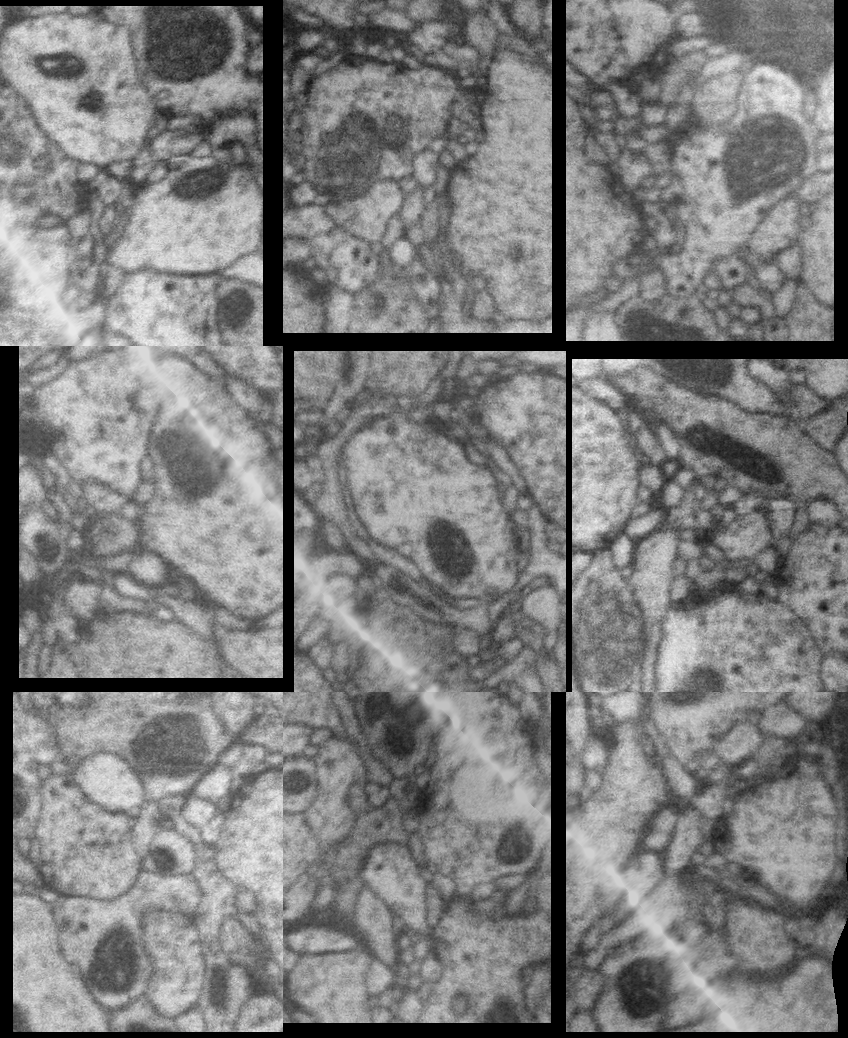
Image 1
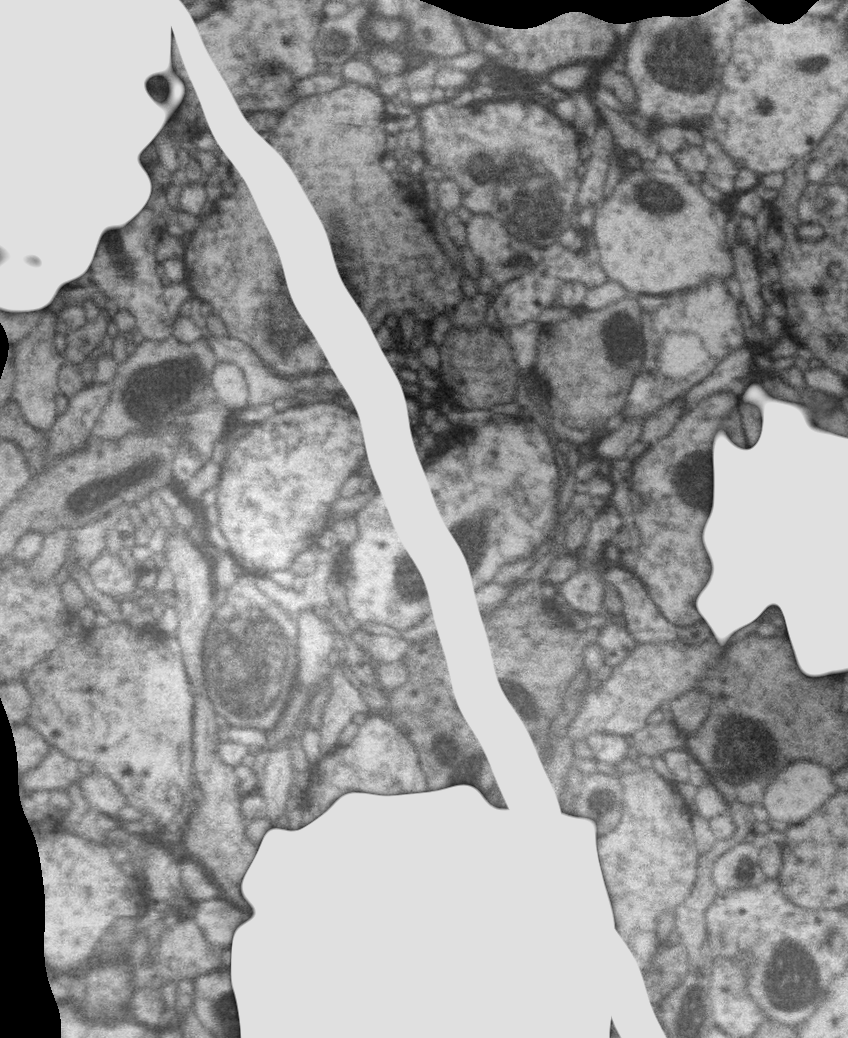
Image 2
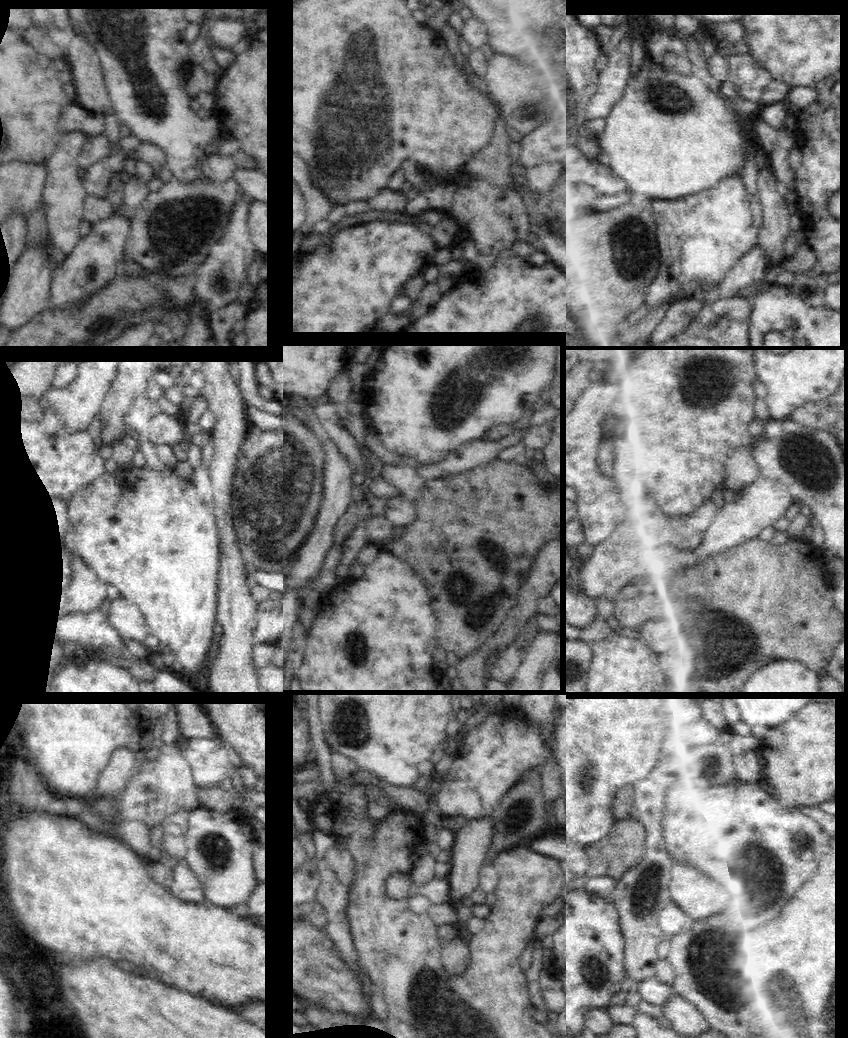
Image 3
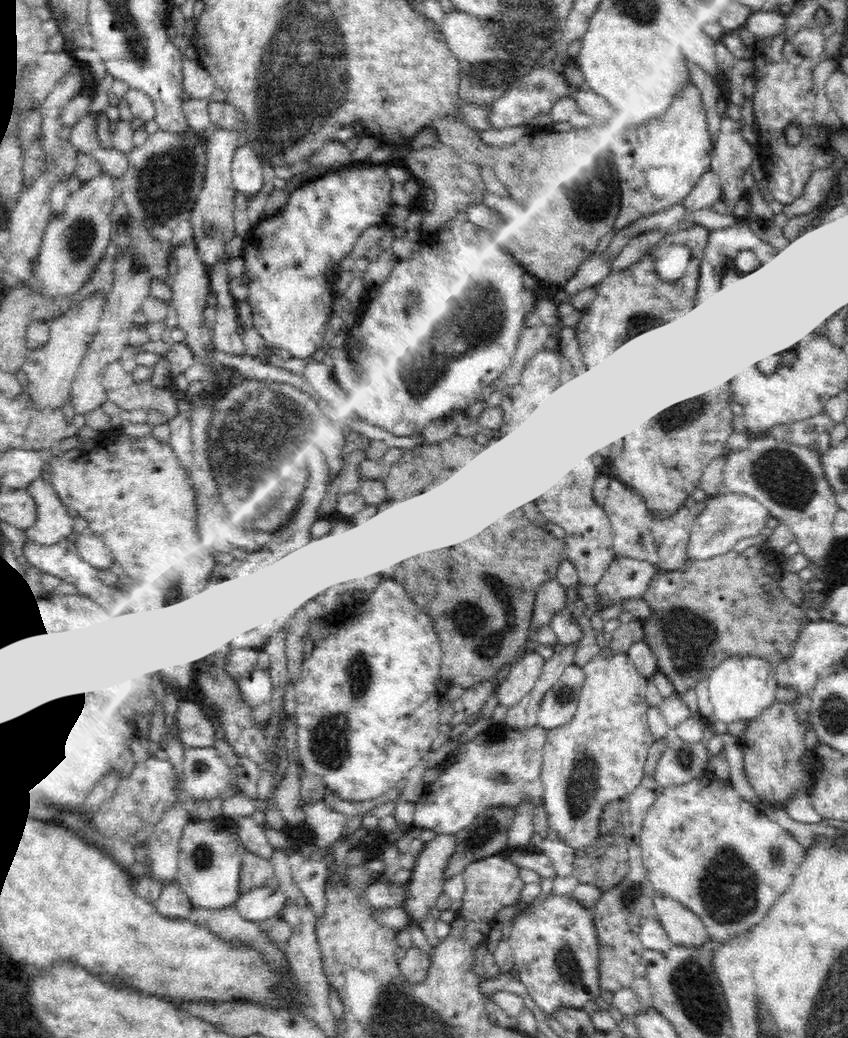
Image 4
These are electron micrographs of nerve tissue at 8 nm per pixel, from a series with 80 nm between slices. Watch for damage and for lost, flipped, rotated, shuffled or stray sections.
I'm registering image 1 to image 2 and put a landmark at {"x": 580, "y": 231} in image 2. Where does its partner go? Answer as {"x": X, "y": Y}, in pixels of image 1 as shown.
{"x": 295, "y": 190}

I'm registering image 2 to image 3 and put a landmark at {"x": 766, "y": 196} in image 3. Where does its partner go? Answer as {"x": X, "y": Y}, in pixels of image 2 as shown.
{"x": 747, "y": 287}

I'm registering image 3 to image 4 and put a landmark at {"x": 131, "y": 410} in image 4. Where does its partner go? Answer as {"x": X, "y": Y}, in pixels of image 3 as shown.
{"x": 154, "y": 454}

